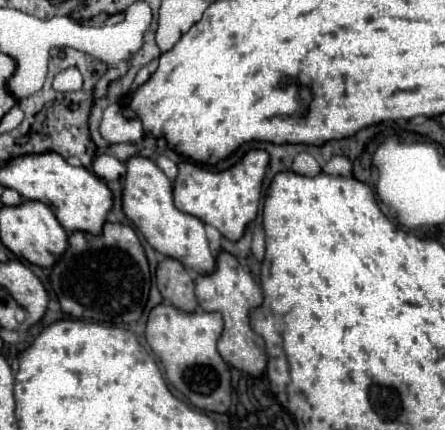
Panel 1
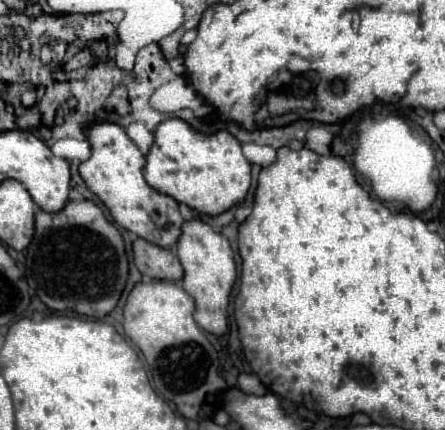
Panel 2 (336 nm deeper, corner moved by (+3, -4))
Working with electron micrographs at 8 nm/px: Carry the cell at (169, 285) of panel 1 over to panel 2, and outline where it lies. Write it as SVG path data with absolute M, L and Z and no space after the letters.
M143 238L133 242L133 262L145 278L151 280L181 280L183 268L169 248L161 248Z

